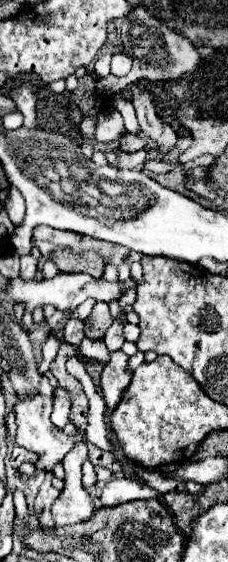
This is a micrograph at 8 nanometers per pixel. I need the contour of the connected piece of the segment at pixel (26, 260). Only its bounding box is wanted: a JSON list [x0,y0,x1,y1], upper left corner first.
[20,254,36,280]

